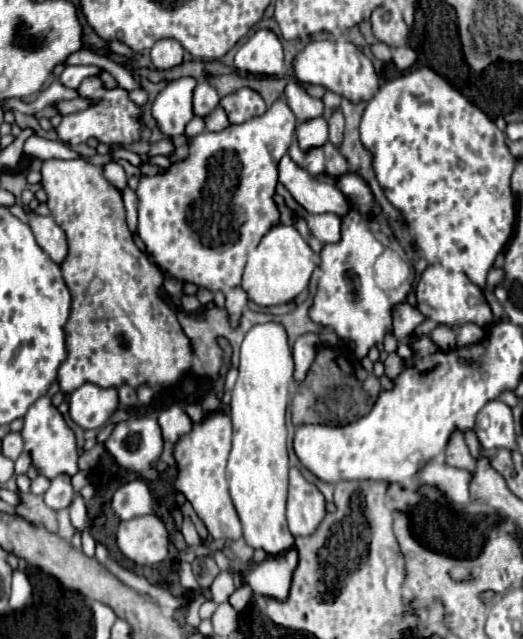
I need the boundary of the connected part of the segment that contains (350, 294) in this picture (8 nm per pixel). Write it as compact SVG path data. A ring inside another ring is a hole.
M327 141L327 145L321 145L319 149L307 149L305 169L313 177L317 177L319 173L327 173L327 175L337 177L339 189L353 203L349 215L343 217L343 237L341 237L341 241L325 245L323 251L321 251L319 289L317 289L315 299L313 299L313 307L309 309L309 317L323 327L333 327L343 343L347 339L351 339L357 345L357 355L365 357L367 351L371 347L375 347L377 343L381 343L385 333L391 331L391 309L393 309L393 305L405 301L405 297L411 289L411 283L405 283L405 285L401 285L393 291L379 289L375 285L375 279L373 279L373 265L375 265L377 257L387 247L397 251L405 261L409 261L409 257L399 247L389 223L381 215L373 217L373 219L367 217L367 213L373 207L371 189L357 173L349 175L351 171L347 167L347 161L335 145L331 145Z

